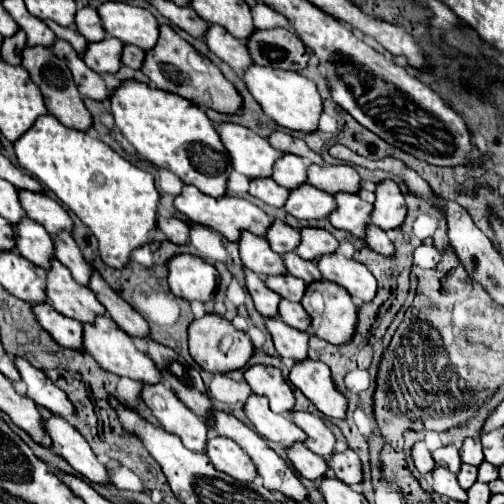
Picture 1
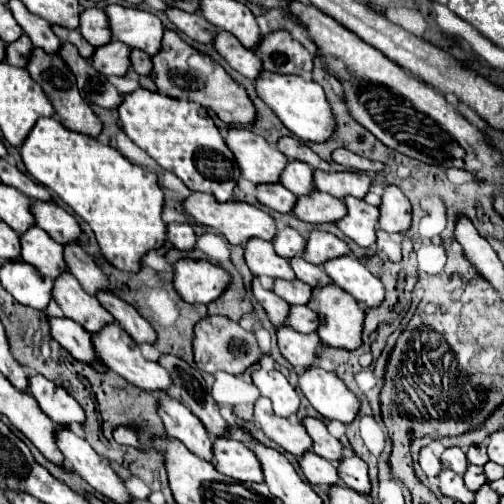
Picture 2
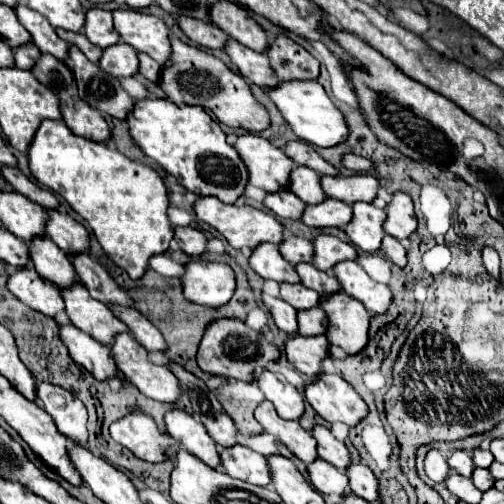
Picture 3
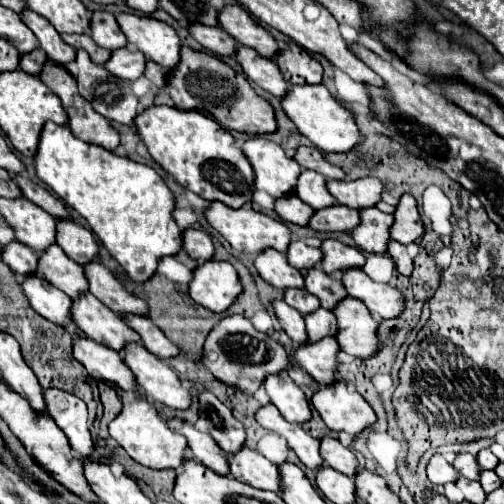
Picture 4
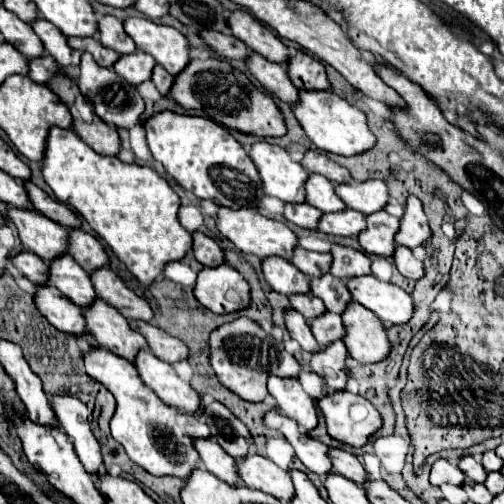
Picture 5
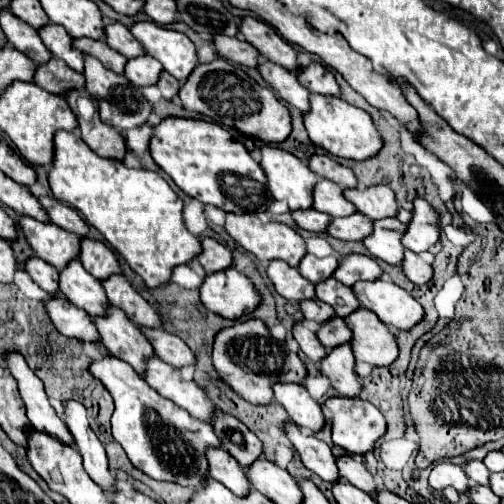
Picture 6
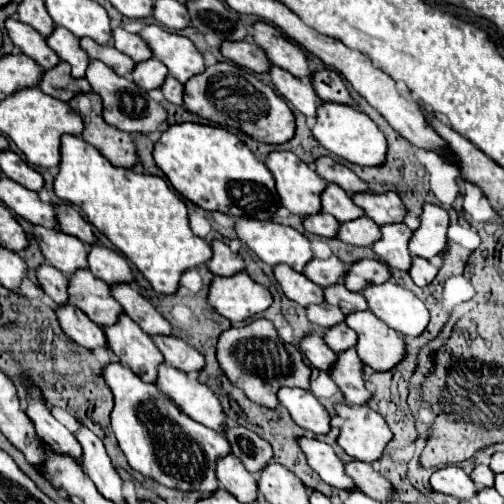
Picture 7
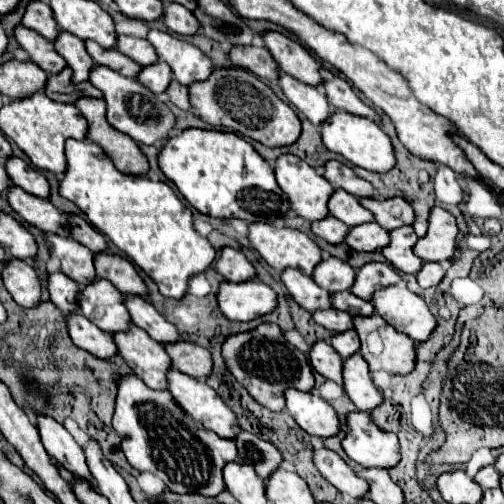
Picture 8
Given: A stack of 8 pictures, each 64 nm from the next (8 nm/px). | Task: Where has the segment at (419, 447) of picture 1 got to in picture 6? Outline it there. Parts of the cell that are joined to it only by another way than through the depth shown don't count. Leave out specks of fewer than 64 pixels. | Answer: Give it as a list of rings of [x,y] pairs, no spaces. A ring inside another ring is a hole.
[[[436,462],[434,468],[432,468],[432,474],[430,474],[430,486],[434,490],[444,490],[444,488],[454,488],[462,494],[468,494],[468,476],[464,474],[464,470],[458,466],[458,464],[452,464],[452,462]]]

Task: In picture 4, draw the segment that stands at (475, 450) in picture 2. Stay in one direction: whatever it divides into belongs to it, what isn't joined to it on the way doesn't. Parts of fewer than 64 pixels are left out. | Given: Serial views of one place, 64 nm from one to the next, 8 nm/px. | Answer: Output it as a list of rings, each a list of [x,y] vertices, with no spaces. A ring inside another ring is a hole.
[[[480,450],[478,464],[480,464],[482,470],[494,470],[496,464],[498,464],[498,460],[496,460],[496,456],[490,450]]]

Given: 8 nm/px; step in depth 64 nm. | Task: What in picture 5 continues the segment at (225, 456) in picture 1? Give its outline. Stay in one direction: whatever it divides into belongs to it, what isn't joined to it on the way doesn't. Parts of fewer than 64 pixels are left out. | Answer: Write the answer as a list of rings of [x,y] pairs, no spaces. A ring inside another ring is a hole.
[[[250,454],[244,460],[240,460],[238,474],[242,478],[242,484],[248,488],[266,492],[284,502],[290,502],[294,496],[290,474],[260,454]]]

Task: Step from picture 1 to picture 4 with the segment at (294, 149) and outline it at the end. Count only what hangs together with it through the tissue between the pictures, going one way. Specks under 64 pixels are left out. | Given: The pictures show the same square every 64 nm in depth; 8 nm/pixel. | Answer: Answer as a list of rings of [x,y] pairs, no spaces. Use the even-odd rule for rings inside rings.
[[[300,146],[298,152],[296,152],[296,156],[294,156],[294,160],[296,160],[302,168],[320,172],[320,174],[326,176],[328,180],[344,180],[344,178],[346,178],[344,170],[338,168],[338,166],[334,166],[334,164],[330,164],[330,162],[322,156],[322,152],[320,152],[318,148]]]

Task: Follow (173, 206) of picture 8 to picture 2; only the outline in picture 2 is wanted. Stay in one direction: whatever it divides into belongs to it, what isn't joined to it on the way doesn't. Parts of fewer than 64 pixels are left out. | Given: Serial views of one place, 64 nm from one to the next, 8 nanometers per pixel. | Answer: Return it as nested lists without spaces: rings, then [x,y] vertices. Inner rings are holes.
[[[40,118],[36,126],[32,128],[30,136],[20,148],[22,160],[32,174],[32,178],[56,192],[88,226],[94,230],[96,240],[100,244],[102,254],[106,260],[116,266],[118,270],[126,272],[138,272],[142,258],[150,250],[158,250],[166,242],[166,222],[162,220],[162,208],[164,208],[164,192],[158,184],[158,176],[150,170],[144,170],[142,166],[132,164],[126,160],[118,150],[100,144],[96,138],[72,132],[64,128],[56,118]]]

